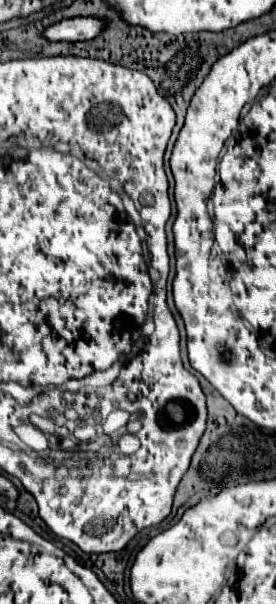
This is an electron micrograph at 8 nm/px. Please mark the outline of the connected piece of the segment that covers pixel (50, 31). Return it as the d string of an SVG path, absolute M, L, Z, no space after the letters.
M70 18L70 20L62 20L44 28L42 36L50 42L58 42L58 40L78 42L78 40L94 38L102 30L102 26L104 22L96 18Z

